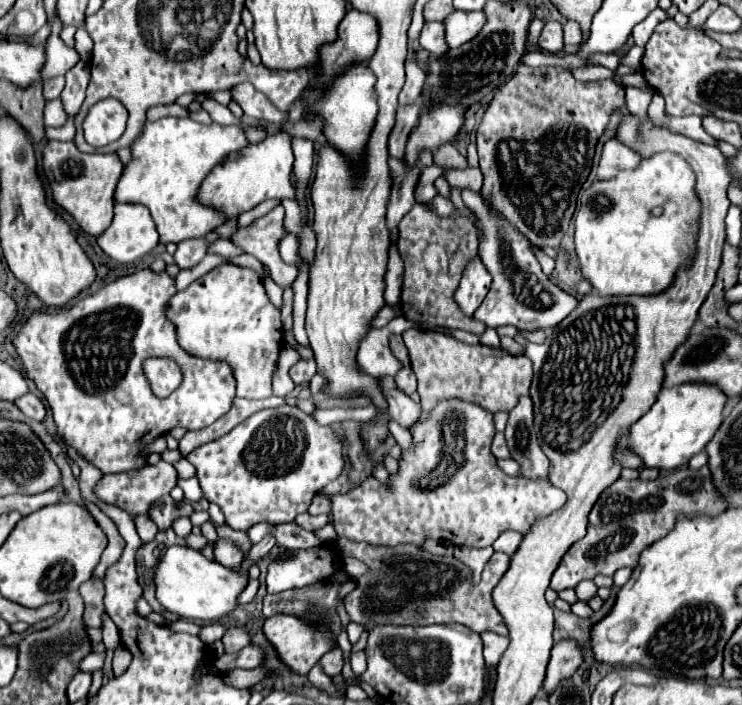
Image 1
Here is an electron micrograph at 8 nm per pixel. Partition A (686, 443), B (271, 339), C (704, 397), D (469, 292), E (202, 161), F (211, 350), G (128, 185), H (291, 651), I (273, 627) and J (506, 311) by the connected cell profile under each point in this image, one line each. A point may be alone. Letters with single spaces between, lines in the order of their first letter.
A C
B F
D
E G
H I
J

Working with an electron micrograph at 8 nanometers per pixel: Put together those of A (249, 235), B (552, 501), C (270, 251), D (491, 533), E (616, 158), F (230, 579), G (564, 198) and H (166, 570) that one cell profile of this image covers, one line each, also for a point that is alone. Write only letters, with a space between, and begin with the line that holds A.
A C
B D
E
F H
G

